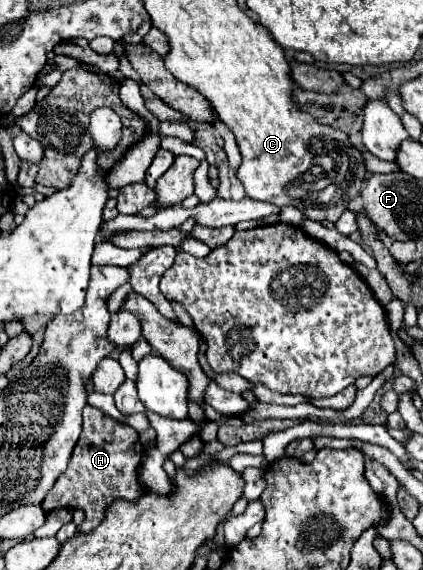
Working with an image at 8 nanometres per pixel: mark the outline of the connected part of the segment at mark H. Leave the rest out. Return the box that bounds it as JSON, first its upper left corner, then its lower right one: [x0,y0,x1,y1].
[41,403,143,531]

